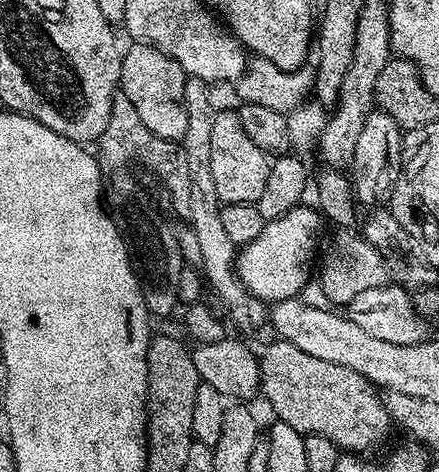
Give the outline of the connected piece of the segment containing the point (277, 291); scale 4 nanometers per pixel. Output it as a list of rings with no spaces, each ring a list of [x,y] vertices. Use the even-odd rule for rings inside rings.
[[[301,204],[282,216],[265,221],[259,236],[239,247],[236,274],[255,298],[265,304],[275,304],[301,293],[314,274],[320,222],[322,223],[322,215],[319,209]]]

